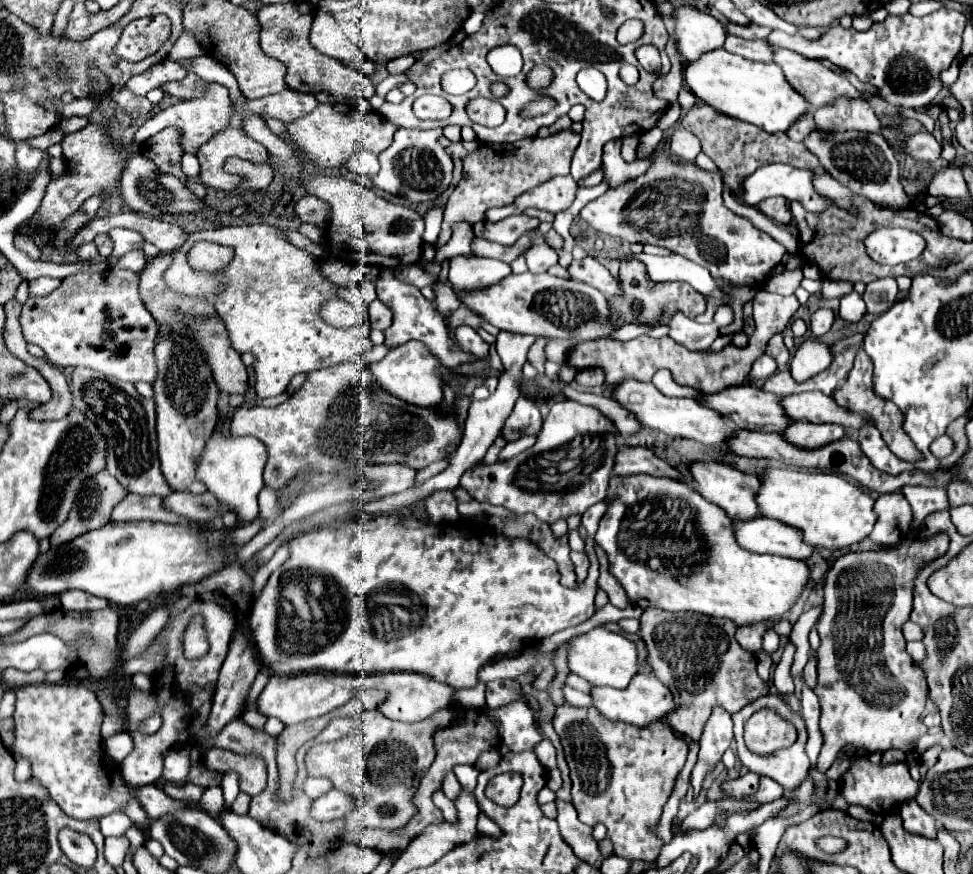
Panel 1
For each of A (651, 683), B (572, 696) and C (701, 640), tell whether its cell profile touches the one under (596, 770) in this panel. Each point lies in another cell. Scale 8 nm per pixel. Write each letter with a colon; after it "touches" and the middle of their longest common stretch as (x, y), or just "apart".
A: touches (624, 721)
B: touches (578, 706)
C: touches (669, 725)

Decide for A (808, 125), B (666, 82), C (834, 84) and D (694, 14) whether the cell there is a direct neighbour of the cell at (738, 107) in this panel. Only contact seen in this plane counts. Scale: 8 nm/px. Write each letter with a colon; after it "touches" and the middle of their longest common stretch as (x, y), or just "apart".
A: touches (798, 119)
B: touches (682, 76)
C: touches (791, 84)
D: touches (704, 52)

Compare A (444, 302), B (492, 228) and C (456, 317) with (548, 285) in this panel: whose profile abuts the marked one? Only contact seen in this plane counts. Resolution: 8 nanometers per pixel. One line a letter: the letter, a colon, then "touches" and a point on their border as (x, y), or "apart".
A: touches (458, 299)
B: apart
C: touches (472, 311)

